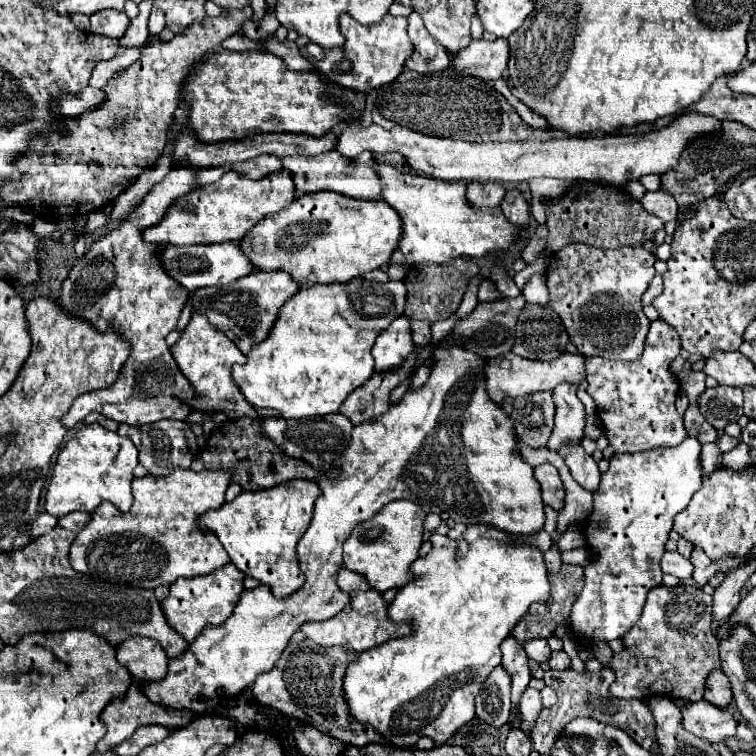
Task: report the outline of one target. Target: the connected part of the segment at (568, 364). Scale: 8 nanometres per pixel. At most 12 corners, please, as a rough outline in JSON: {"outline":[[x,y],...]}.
{"outline":[[563,352],[549,362],[507,354],[487,362],[487,392],[505,396],[553,390],[585,378],[583,356]]}

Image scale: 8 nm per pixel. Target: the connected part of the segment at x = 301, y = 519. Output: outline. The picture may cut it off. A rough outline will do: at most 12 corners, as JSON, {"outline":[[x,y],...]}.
{"outline":[[321,490],[241,492],[199,524],[241,572],[285,598],[305,582],[295,546]]}

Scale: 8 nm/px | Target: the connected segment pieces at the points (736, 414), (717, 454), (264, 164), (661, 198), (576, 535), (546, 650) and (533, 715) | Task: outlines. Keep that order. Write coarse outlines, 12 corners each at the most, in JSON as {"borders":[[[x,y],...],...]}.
{"borders":[[[705,388],[699,410],[713,428],[743,416],[741,388]],[[715,442],[703,444],[701,466],[709,476],[721,466],[721,450]],[[261,154],[243,164],[225,164],[223,170],[281,170],[281,158]],[[645,194],[643,208],[665,222],[675,220],[673,196]],[[567,530],[559,548],[575,550],[585,546],[585,538],[579,530]],[[531,640],[525,652],[535,662],[547,662],[551,648],[547,640]],[[527,688],[521,696],[523,732],[529,732],[543,710],[541,694]]]}

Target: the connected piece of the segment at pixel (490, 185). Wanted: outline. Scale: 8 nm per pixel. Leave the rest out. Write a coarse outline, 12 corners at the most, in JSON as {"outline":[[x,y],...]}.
{"outline":[[471,182],[467,200],[495,208],[505,196],[501,182]]}

